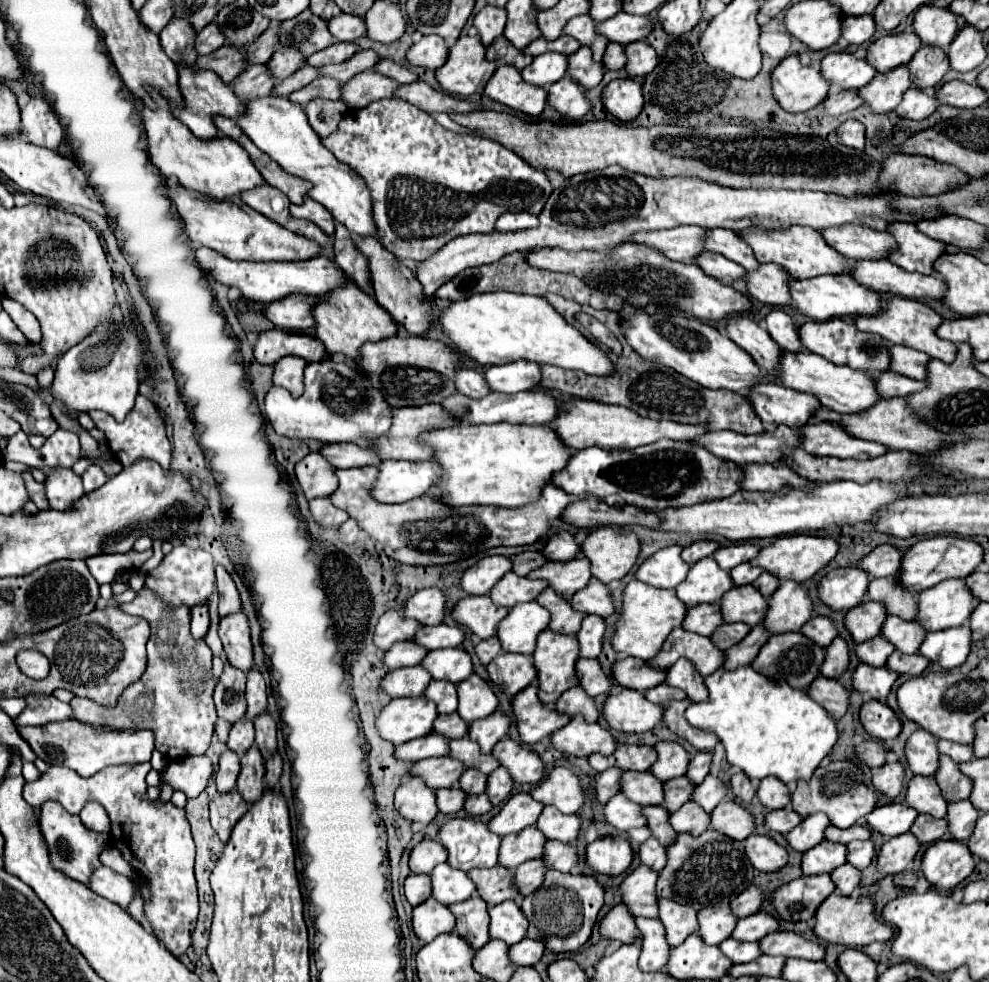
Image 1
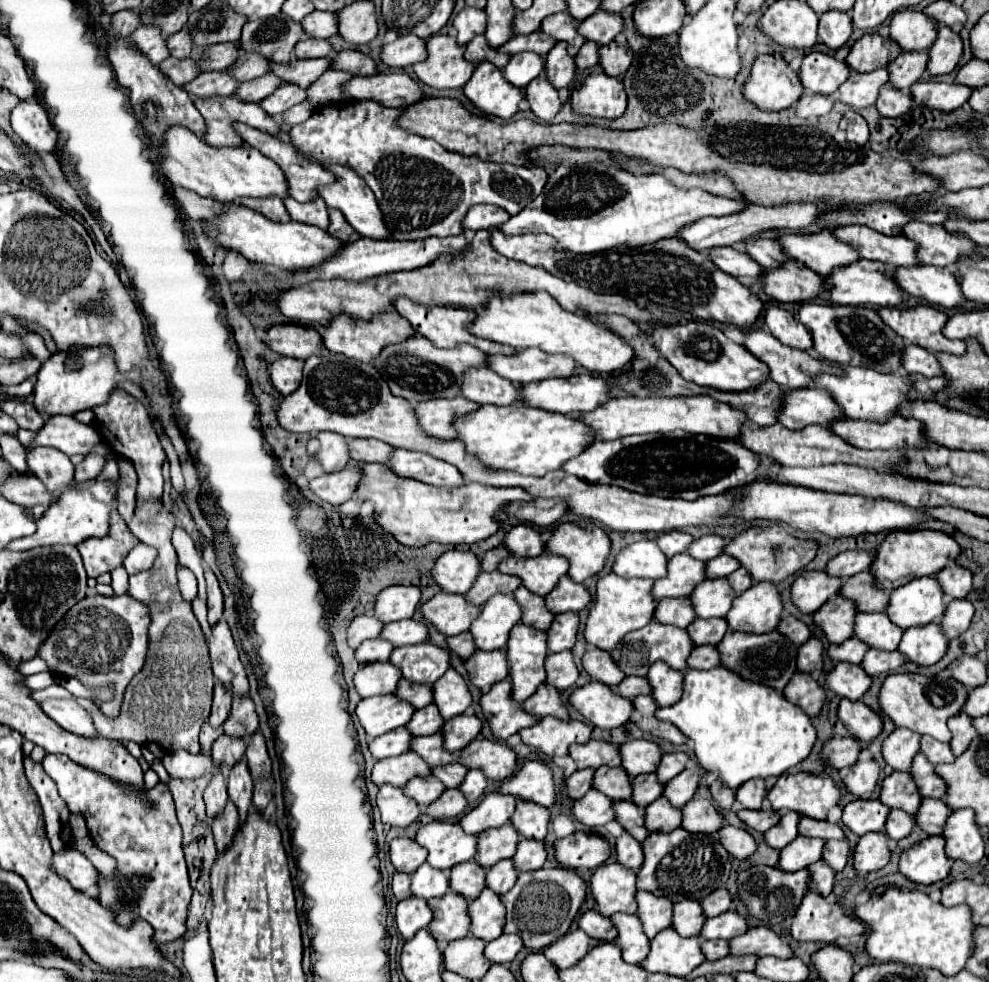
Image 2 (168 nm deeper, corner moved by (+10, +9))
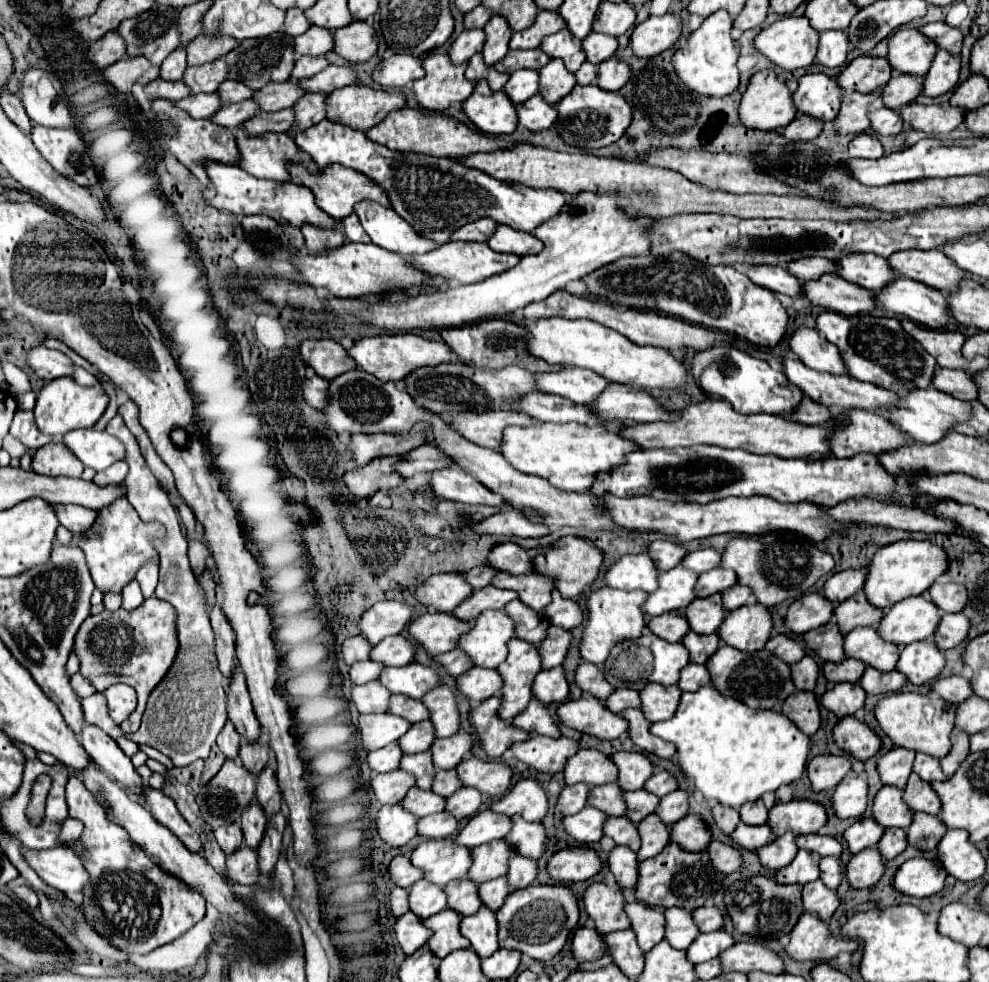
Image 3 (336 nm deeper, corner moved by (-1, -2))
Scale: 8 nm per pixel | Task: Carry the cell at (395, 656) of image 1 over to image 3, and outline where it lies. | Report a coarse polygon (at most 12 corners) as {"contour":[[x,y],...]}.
{"contour":[[366,659],[348,669],[352,685],[376,679],[384,665]]}

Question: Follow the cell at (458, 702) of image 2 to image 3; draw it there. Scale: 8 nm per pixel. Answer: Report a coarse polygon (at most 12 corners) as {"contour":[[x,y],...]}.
{"contour":[[440,685],[420,701],[430,711],[436,737],[458,731],[454,693]]}

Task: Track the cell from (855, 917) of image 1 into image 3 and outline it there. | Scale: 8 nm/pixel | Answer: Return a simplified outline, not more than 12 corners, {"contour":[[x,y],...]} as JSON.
{"contour":[[802,913],[790,943],[794,961],[830,961],[854,953],[854,939],[832,937],[828,925]]}

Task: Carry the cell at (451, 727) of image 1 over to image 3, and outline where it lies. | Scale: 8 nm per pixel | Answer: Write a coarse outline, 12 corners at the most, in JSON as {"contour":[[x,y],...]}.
{"contour":[[430,721],[414,723],[404,737],[400,749],[406,755],[428,751],[434,741]]}

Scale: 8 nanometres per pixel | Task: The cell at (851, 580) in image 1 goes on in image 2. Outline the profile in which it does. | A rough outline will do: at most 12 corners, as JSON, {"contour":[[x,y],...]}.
{"contour":[[819,570],[803,572],[791,586],[793,604],[813,614],[843,580]]}

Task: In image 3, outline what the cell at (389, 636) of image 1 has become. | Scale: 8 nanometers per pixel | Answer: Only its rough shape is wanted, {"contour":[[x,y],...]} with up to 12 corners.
{"contour":[[362,635],[342,643],[346,665],[368,659],[372,645]]}

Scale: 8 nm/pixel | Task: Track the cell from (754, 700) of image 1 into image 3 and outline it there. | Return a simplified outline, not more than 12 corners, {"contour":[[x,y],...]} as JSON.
{"contour":[[712,685],[650,733],[734,809],[800,779],[810,737]]}

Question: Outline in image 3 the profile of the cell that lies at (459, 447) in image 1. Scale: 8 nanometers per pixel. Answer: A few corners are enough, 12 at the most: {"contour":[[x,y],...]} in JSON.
{"contour":[[602,425],[508,427],[502,455],[588,491],[638,445]]}

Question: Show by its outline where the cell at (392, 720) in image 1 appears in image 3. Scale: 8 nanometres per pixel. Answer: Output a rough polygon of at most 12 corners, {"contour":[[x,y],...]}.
{"contour":[[360,715],[362,749],[374,751],[410,729],[402,717]]}

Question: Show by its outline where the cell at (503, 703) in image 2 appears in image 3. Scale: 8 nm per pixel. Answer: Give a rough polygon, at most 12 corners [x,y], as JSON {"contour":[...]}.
{"contour":[[496,693],[470,709],[480,747],[498,759],[530,737],[498,717]]}

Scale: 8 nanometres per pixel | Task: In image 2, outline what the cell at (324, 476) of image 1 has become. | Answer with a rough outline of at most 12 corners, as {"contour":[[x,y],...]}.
{"contour":[[319,432],[313,458],[325,474],[343,470],[351,458],[341,434]]}

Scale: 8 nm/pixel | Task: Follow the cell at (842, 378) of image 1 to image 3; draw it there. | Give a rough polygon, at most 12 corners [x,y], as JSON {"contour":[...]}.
{"contour":[[934,387],[880,411],[912,441],[932,445],[972,417],[972,403]]}

